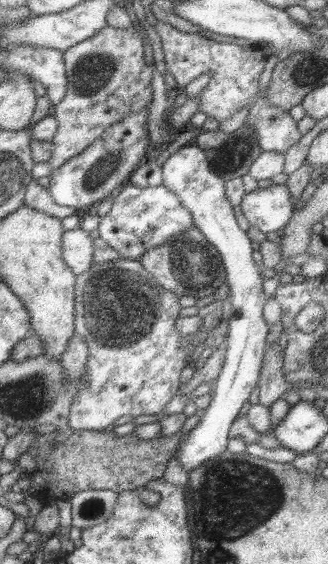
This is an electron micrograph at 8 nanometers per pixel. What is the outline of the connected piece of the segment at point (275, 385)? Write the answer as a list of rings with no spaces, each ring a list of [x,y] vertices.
[[[272,344],[265,348],[260,376],[256,384],[259,390],[258,404],[267,408],[290,387],[296,385],[293,382],[285,381],[282,374],[282,352],[277,352],[276,345]]]

